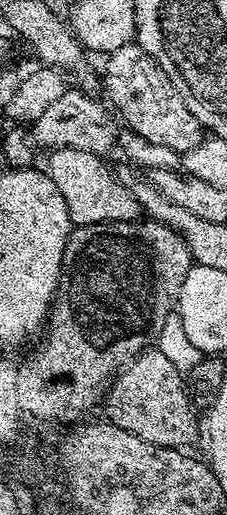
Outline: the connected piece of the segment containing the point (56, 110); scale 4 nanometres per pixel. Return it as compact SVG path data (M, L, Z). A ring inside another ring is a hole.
M67 87L61 99L56 99L30 126L34 144L44 151L76 149L107 155L111 148L114 150L121 130L119 125L115 126L116 114L103 101L104 106L97 98L91 96L95 95L82 88Z

